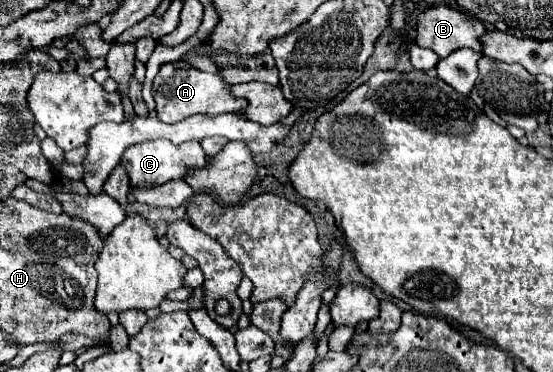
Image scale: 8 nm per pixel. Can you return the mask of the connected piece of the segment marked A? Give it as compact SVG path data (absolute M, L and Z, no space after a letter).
M182 62L160 66L160 72L154 78L154 100L156 100L156 118L160 122L178 122L194 114L216 118L226 112L238 112L242 110L242 106L246 106L242 98L234 98L230 94L230 86L226 86L218 74L200 72L190 64Z

